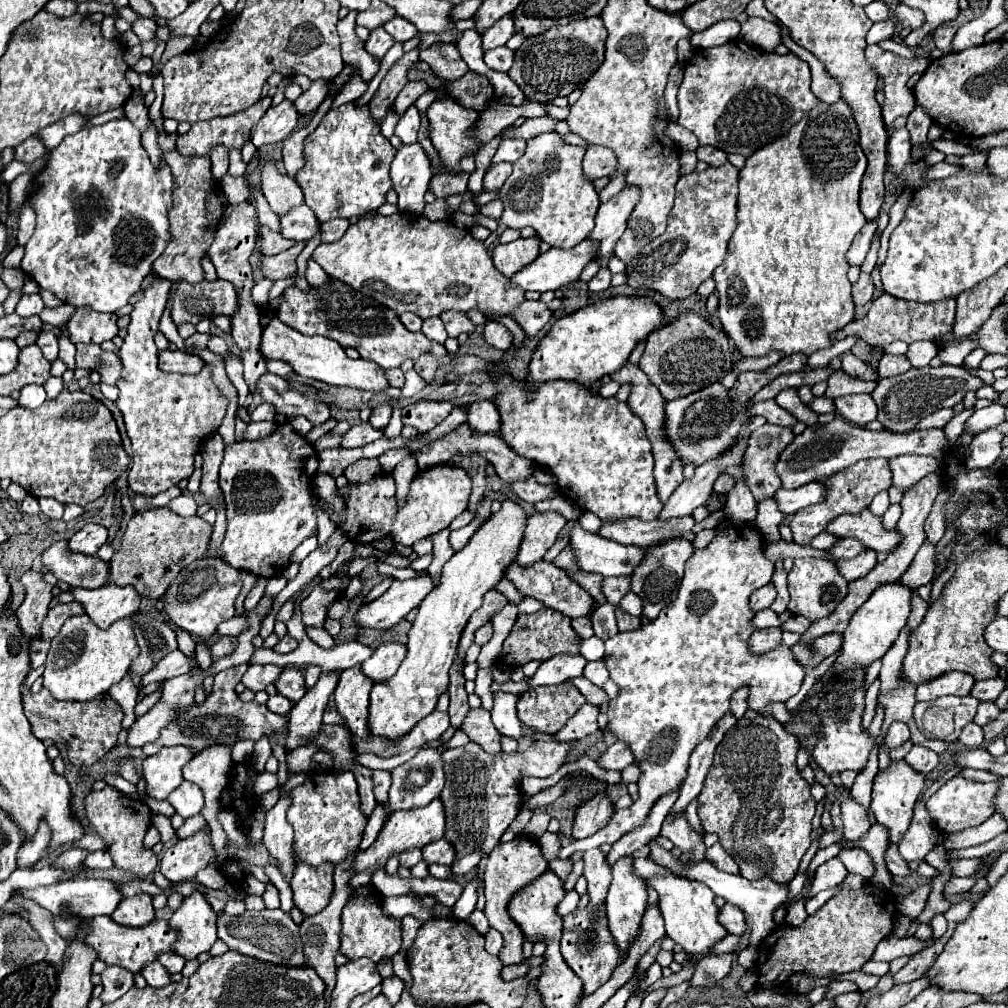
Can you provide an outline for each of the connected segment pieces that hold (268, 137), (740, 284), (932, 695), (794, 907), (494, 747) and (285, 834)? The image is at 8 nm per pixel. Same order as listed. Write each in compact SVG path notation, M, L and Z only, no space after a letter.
M283 100L279 106L271 106L265 116L259 120L251 142L261 148L265 144L283 142L299 124L299 114L293 102Z
M837 100L835 104L825 104L819 102L799 124L795 124L787 134L783 134L779 140L759 148L759 152L753 152L745 168L739 174L739 194L737 194L737 228L729 240L729 252L723 260L723 264L713 272L713 278L717 282L717 292L719 292L719 320L723 326L723 332L729 336L733 346L743 354L743 356L765 356L771 350L779 350L785 356L803 352L811 356L815 350L831 346L831 334L835 330L841 330L845 324L853 320L855 306L851 298L851 284L847 280L847 270L849 264L845 260L845 254L853 242L853 238L859 234L859 230L865 226L865 218L859 210L859 188L861 188L861 178L867 168L867 156L863 154L859 146L859 130L855 126L855 118L851 116L849 104L845 100Z
M947 672L937 680L919 684L917 700L929 702L929 700L937 700L939 696L967 696L973 684L975 684L975 678L967 676L965 672Z
M803 894L802 897L792 904L788 910L785 917L785 921L790 926L800 926L807 918L808 914L805 910L804 902L806 894Z
M483 708L471 710L463 722L463 732L471 742L479 744L487 754L497 756L501 750L501 734L491 724L491 714Z
M291 790L267 812L263 844L279 860L279 870L285 880L291 880L295 870L295 860L291 856L293 848L293 828L285 818L287 808L291 806Z

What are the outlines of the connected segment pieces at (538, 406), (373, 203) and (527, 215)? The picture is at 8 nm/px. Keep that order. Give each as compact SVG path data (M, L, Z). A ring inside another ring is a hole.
M501 366L493 368L495 384L499 388L499 402L501 412L501 438L513 446L513 450L539 466L547 466L553 470L557 478L557 488L563 496L567 496L573 504L581 510L589 510L601 520L625 520L625 518L639 518L639 520L655 520L663 508L657 498L655 478L653 478L653 454L651 442L645 434L645 426L639 416L631 412L625 402L617 402L615 398L601 398L591 394L591 390L583 388L581 384L573 382L545 382L535 390L531 400L523 384L515 382Z
M343 104L341 108L331 108L325 118L321 120L319 128L307 138L305 142L305 168L295 176L297 184L305 192L305 204L315 212L319 222L327 222L331 218L351 218L361 216L365 212L377 210L385 204L385 194L391 190L391 176L389 166L395 158L395 148L389 144L387 138L381 136L379 124L371 118L369 106L355 106Z
M547 132L547 134L539 134L539 136L531 138L527 142L525 154L513 164L513 174L507 178L507 182L503 184L503 188L499 192L499 198L505 206L501 222L505 226L517 228L517 230L531 226L543 242L547 242L549 246L555 246L555 248L573 248L579 242L583 242L585 236L593 230L595 214L599 208L599 196L593 190L593 182L587 180L581 170L583 154L585 154L583 146L565 144L557 132Z

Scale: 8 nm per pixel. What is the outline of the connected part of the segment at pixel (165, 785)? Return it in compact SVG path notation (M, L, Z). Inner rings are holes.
M185 746L163 748L159 754L145 758L143 780L147 796L165 800L173 788L183 782L183 766L193 758L193 750Z

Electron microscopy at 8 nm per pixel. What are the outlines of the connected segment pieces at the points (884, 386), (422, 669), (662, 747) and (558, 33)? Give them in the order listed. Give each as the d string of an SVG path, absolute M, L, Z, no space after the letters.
M943 364L939 368L923 366L923 368L911 368L909 372L903 372L899 376L877 380L871 398L877 404L877 420L883 424L885 430L909 432L915 428L915 424L919 424L919 420L923 420L931 412L955 406L965 398L967 390L977 390L981 386L983 386L981 378L967 374L967 370L961 366L949 366L949 364Z
M505 500L501 510L491 514L469 544L455 552L445 564L441 584L435 586L435 590L431 590L419 606L419 614L409 630L405 660L387 682L377 682L371 690L367 720L371 736L395 742L435 710L439 696L447 692L449 668L455 660L461 632L469 616L481 606L485 592L489 592L503 578L505 568L517 558L525 524L525 510L513 500Z
M727 518L717 526L717 530L719 532L715 534L715 538L703 550L695 550L693 556L687 560L685 576L681 580L677 598L667 608L663 608L655 620L631 632L617 632L605 642L607 670L611 674L611 680L621 686L619 696L609 700L609 724L605 726L605 730L627 742L627 746L631 748L635 756L633 764L641 770L641 776L637 780L639 798L629 808L617 810L611 822L597 834L582 840L565 842L559 850L558 859L569 858L573 852L585 852L602 844L613 844L615 840L619 840L619 836L643 824L647 812L651 812L651 804L683 784L691 752L729 712L731 694L735 690L747 686L751 690L751 694L747 696L747 706L755 712L761 712L769 704L787 702L799 692L805 680L805 668L799 666L791 648L781 644L779 648L765 654L749 652L749 638L755 632L755 626L751 622L755 612L751 612L749 608L749 596L757 588L771 582L775 568L771 560L763 556L765 542L761 532L753 524L743 524Z
M599 16L573 20L567 26L551 28L545 34L531 36L521 44L521 48L515 52L515 62L507 74L523 90L527 100L547 104L557 96L569 96L573 90L581 88L591 72L595 72L605 60L605 38L607 30Z

